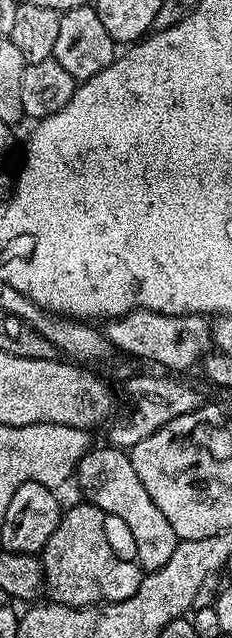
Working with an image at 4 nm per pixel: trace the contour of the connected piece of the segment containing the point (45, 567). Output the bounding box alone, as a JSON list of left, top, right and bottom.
[40,500,144,606]

